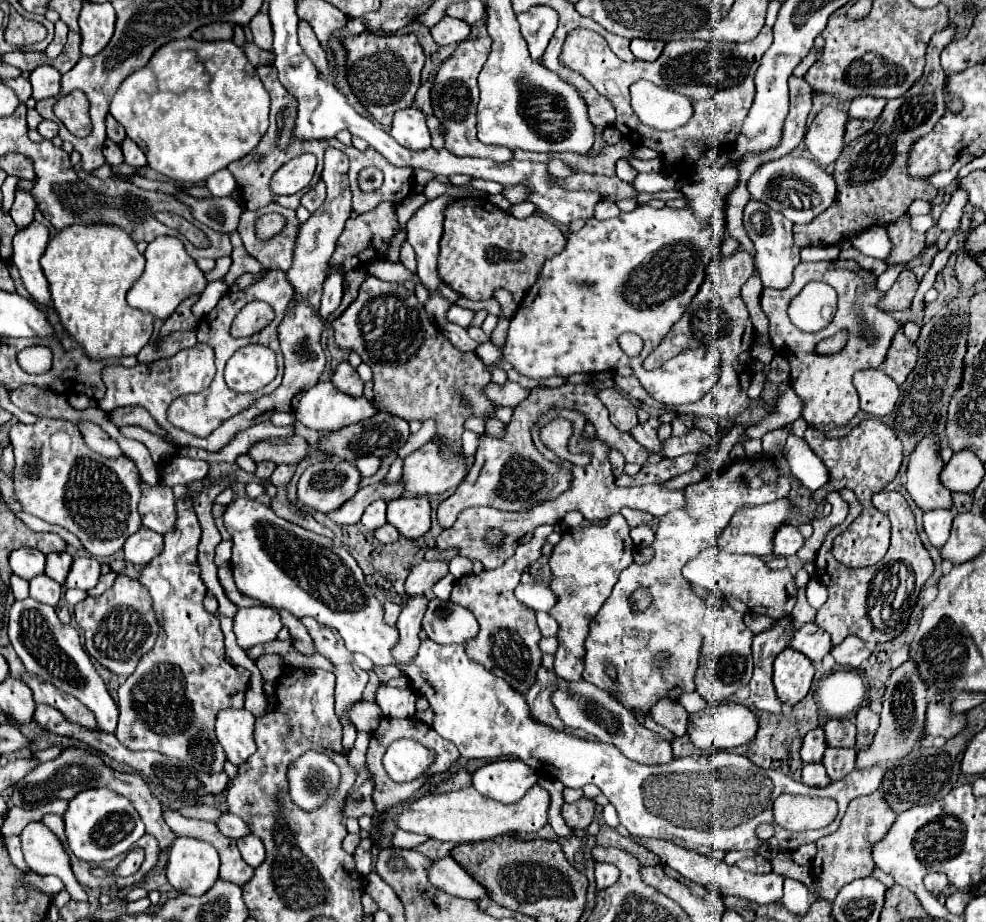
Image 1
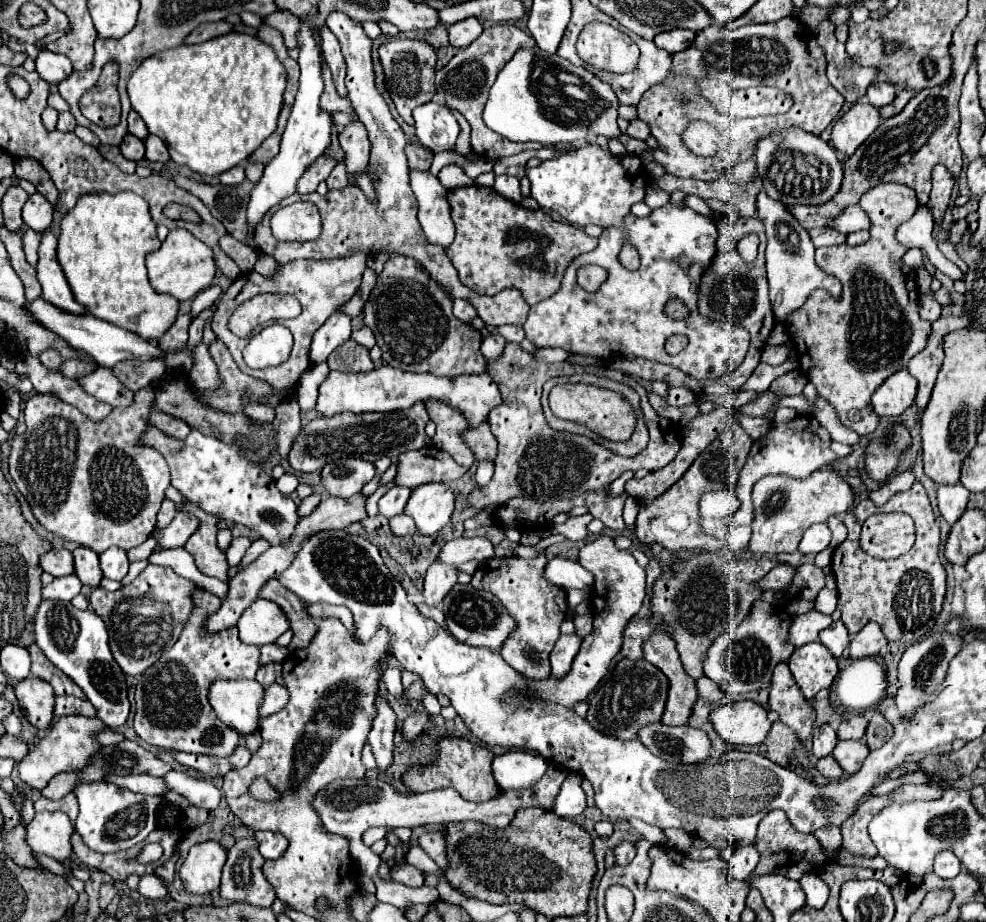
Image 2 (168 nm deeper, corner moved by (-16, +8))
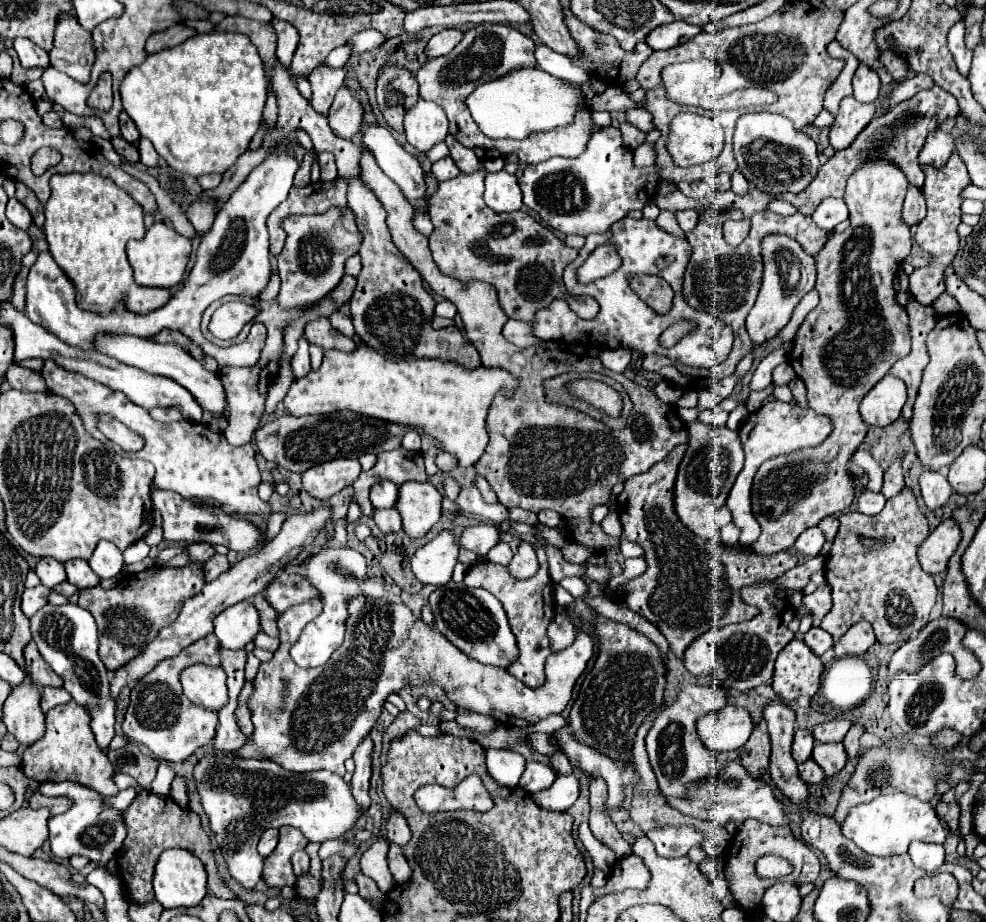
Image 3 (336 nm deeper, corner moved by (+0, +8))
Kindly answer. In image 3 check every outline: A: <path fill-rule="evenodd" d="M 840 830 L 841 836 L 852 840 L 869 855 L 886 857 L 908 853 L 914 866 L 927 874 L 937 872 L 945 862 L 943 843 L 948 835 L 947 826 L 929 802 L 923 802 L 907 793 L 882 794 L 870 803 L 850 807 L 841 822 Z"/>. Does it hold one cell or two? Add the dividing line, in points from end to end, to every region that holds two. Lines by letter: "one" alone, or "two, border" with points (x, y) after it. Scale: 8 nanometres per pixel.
A: two, border (942, 844), (914, 839), (908, 845), (907, 852)

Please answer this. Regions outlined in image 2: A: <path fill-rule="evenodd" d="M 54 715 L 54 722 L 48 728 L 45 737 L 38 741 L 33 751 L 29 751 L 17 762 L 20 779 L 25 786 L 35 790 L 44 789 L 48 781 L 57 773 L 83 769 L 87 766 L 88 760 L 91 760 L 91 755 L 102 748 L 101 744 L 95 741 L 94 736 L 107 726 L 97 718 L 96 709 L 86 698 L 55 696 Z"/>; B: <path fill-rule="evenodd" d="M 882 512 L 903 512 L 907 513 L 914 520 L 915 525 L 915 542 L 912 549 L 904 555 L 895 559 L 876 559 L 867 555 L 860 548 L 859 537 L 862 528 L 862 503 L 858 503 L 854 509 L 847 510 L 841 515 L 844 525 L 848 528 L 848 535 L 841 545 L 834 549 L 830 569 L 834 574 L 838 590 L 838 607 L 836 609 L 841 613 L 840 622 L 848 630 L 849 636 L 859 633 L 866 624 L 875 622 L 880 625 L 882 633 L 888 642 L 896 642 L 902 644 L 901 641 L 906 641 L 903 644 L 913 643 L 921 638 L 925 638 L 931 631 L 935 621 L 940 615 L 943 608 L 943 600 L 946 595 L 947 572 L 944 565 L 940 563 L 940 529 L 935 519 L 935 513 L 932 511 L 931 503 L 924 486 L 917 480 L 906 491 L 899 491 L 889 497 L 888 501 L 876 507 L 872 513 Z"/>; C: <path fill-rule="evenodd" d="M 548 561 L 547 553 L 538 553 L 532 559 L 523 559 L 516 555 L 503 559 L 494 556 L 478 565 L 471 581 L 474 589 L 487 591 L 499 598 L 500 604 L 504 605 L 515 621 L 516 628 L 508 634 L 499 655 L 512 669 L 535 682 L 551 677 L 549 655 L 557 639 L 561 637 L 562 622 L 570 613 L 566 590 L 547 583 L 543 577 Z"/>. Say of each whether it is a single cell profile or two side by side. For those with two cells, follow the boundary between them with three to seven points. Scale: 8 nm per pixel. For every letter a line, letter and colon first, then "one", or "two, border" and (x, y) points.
A: two, border (96, 718), (80, 714), (68, 714), (55, 719)
B: one
C: one

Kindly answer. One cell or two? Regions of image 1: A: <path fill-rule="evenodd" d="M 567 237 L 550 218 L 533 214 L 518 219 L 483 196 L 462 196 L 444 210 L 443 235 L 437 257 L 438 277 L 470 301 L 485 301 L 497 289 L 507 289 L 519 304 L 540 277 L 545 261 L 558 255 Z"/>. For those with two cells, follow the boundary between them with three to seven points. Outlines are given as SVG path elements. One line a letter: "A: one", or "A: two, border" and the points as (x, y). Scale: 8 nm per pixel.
A: one

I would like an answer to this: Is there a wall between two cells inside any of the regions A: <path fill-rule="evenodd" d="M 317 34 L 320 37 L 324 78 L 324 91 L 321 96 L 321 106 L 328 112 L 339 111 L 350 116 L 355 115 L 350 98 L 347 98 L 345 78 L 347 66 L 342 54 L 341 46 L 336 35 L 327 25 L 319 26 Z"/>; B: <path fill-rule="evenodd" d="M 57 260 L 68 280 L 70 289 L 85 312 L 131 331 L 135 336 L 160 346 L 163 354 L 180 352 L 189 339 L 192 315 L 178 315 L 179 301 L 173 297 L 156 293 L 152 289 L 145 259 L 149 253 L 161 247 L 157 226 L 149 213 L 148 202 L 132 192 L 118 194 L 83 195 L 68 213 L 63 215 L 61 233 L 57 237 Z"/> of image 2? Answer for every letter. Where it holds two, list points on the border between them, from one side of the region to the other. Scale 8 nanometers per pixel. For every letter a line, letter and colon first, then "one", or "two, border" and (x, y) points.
A: two, border (324, 60), (335, 90), (339, 94), (346, 96)
B: two, border (178, 315), (167, 329), (156, 342)

